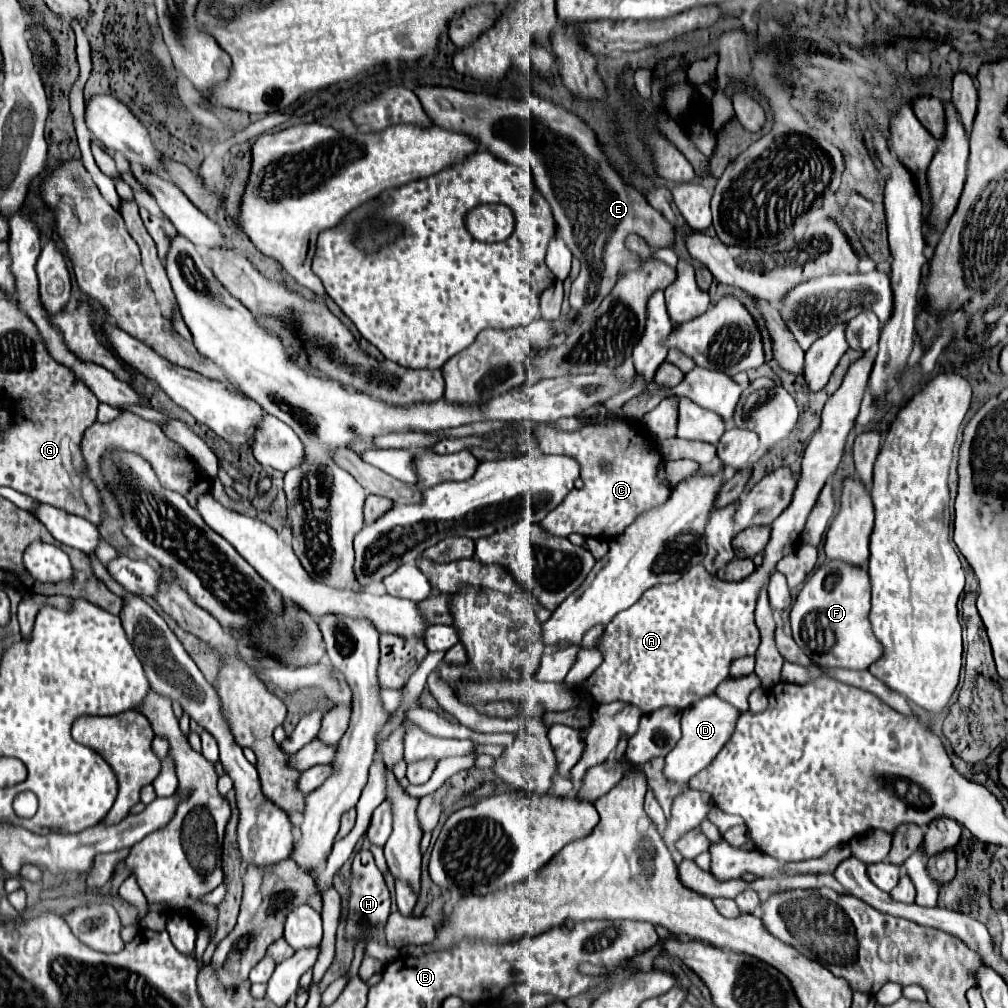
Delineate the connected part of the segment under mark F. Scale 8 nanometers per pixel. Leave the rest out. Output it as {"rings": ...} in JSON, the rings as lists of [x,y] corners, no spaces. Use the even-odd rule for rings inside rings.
{"rings":[[[826,561],[826,565],[816,569],[814,575],[806,581],[806,585],[802,587],[802,591],[798,593],[798,597],[792,605],[790,621],[792,621],[794,641],[812,659],[812,663],[816,663],[818,667],[864,671],[882,653],[882,645],[872,635],[868,611],[870,611],[870,579],[868,579],[868,573],[862,567],[846,565],[840,561]]]}

